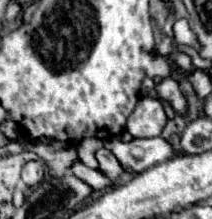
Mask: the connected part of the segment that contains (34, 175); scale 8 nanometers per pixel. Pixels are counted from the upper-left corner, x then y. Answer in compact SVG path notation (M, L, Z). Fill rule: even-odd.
M37 160L37 162L27 162L25 164L21 180L25 182L25 186L33 188L33 186L37 186L43 180L43 176L45 176L45 162Z

